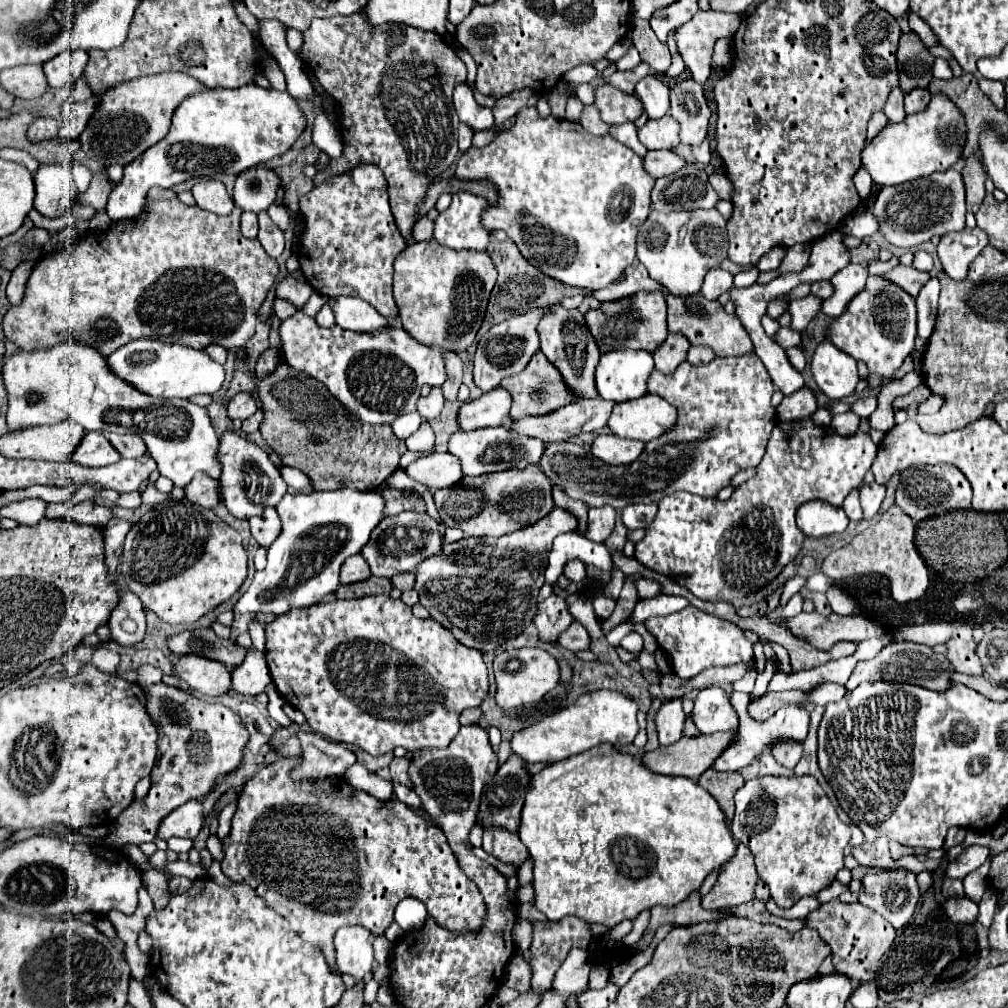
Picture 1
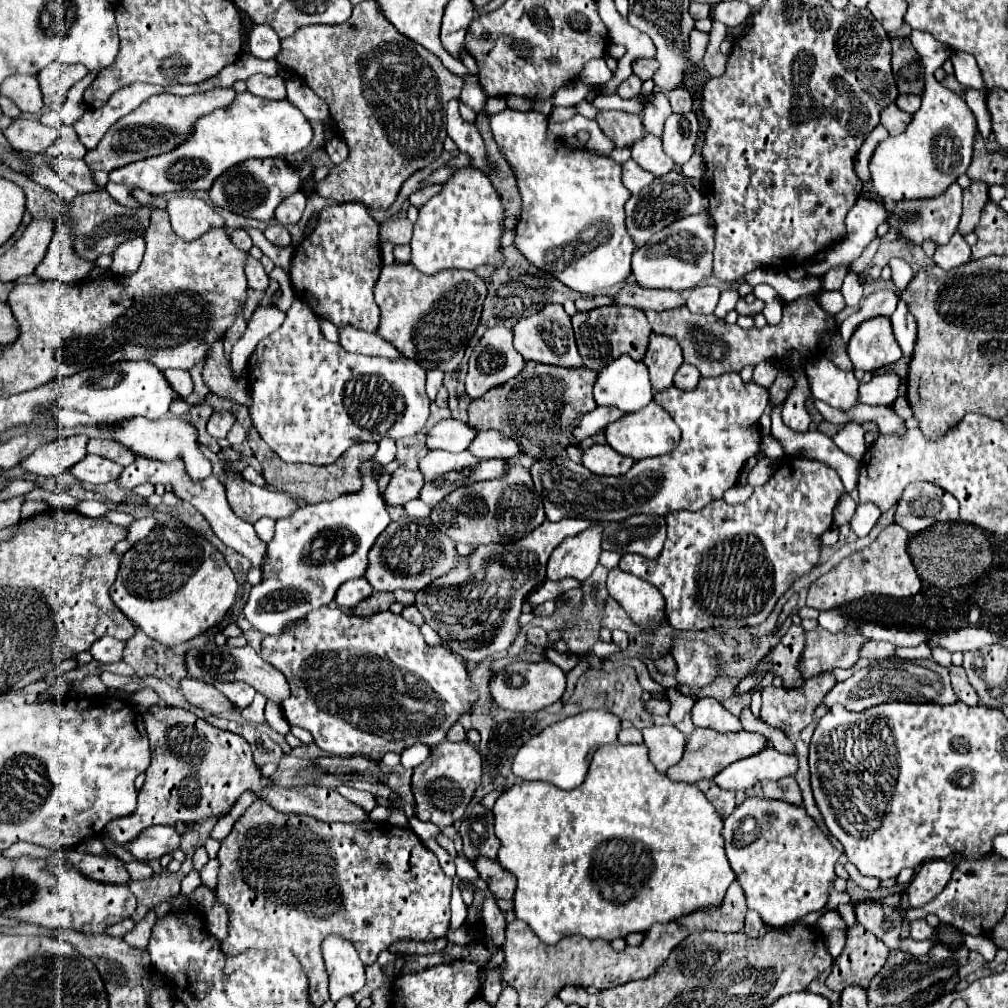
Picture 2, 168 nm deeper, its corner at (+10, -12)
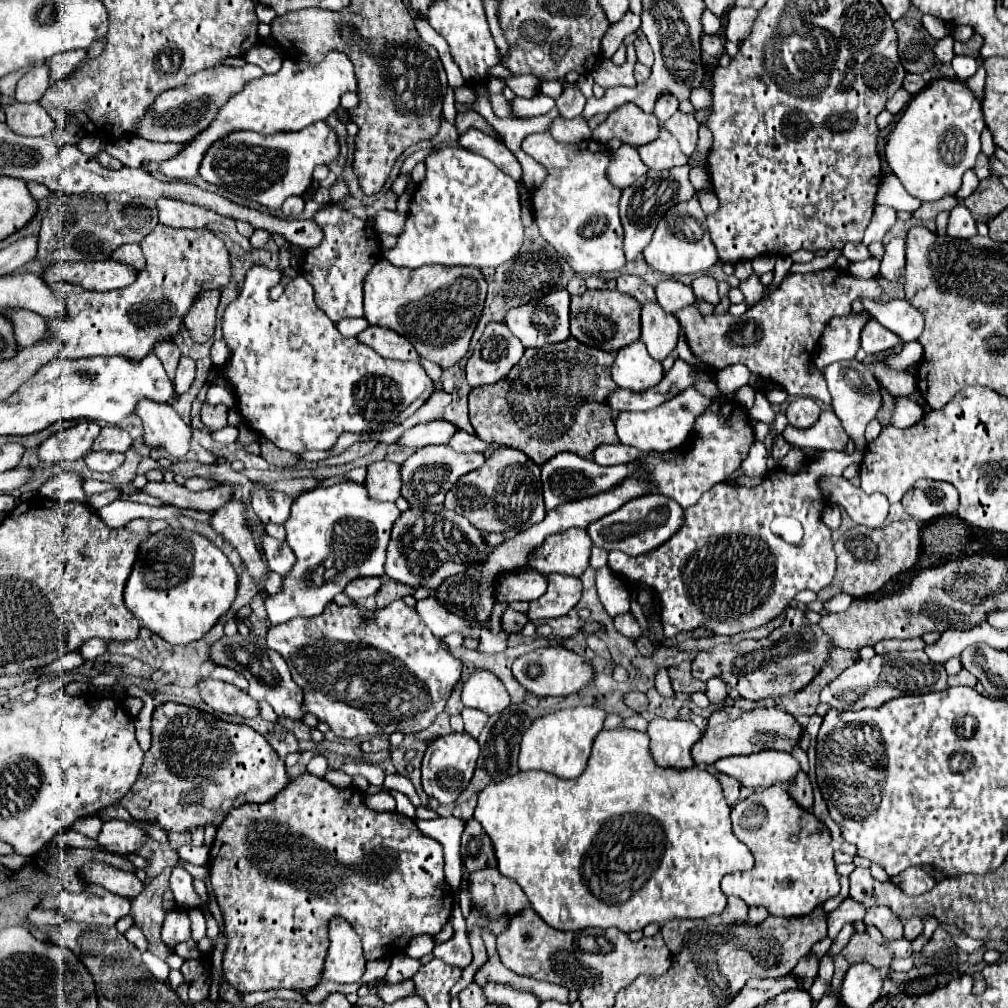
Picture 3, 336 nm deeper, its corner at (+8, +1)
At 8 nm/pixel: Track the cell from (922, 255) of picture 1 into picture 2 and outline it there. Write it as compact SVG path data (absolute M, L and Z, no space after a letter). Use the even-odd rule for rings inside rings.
M898 257L890 259L890 263L888 263L888 265L890 265L890 271L892 271L892 283L894 283L894 287L896 287L896 289L900 289L900 291L904 291L904 289L908 287L910 279L914 277L914 273L912 273L910 265L908 265L906 261L898 259Z

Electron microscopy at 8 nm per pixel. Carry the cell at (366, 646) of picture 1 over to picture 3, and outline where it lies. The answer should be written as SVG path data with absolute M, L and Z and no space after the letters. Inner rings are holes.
M394 600L384 608L376 608L372 618L362 618L356 606L338 606L336 602L330 602L320 616L308 620L290 620L286 624L272 626L266 636L266 646L270 650L276 650L286 660L292 678L298 686L302 686L302 710L306 714L318 716L318 720L326 722L330 730L342 740L352 740L360 736L382 736L392 732L416 732L412 722L416 714L388 708L392 704L408 704L412 696L406 698L406 694L410 694L406 690L420 690L420 730L428 728L434 718L444 710L462 674L460 658L452 656L452 652L442 646L442 640L426 630L416 610L412 606L406 606L402 600Z

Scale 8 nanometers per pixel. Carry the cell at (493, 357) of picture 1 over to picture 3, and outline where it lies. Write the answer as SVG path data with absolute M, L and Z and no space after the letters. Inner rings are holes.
M490 322L474 346L466 364L468 384L472 388L494 384L504 378L524 354L522 342L508 330L504 322Z

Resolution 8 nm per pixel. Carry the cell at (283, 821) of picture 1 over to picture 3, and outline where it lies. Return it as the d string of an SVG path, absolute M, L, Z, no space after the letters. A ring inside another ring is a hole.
M302 774L294 778L290 788L282 790L280 794L276 794L272 800L264 804L242 804L234 808L218 826L214 844L210 848L208 868L212 878L212 890L216 894L216 900L226 924L226 950L222 960L222 972L226 980L236 990L242 990L242 992L280 990L280 988L290 988L300 994L312 992L322 982L324 960L328 954L326 926L334 914L344 916L352 924L352 928L358 932L358 936L362 938L366 960L376 960L376 958L388 958L402 952L408 946L412 936L438 934L440 928L448 922L450 912L454 908L454 896L452 896L452 890L448 890L448 884L444 878L444 854L438 842L434 842L432 838L426 838L424 834L418 834L418 826L414 826L414 820L410 820L408 816L402 816L398 812L372 812L362 806L362 792L354 788L338 790L314 774Z

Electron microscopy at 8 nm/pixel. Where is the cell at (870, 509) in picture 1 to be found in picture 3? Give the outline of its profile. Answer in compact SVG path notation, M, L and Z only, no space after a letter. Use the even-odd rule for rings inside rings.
M830 476L822 480L822 490L830 502L844 506L848 516L862 526L880 528L888 516L888 498L880 492L866 494L864 490L852 486L846 478ZM830 484L830 490L828 490Z

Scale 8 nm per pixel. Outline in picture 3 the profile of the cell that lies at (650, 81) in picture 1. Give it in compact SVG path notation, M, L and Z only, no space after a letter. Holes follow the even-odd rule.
M662 94L656 100L656 108L654 108L654 116L660 120L660 124L664 124L676 110L678 110L678 98L674 98L674 94Z

